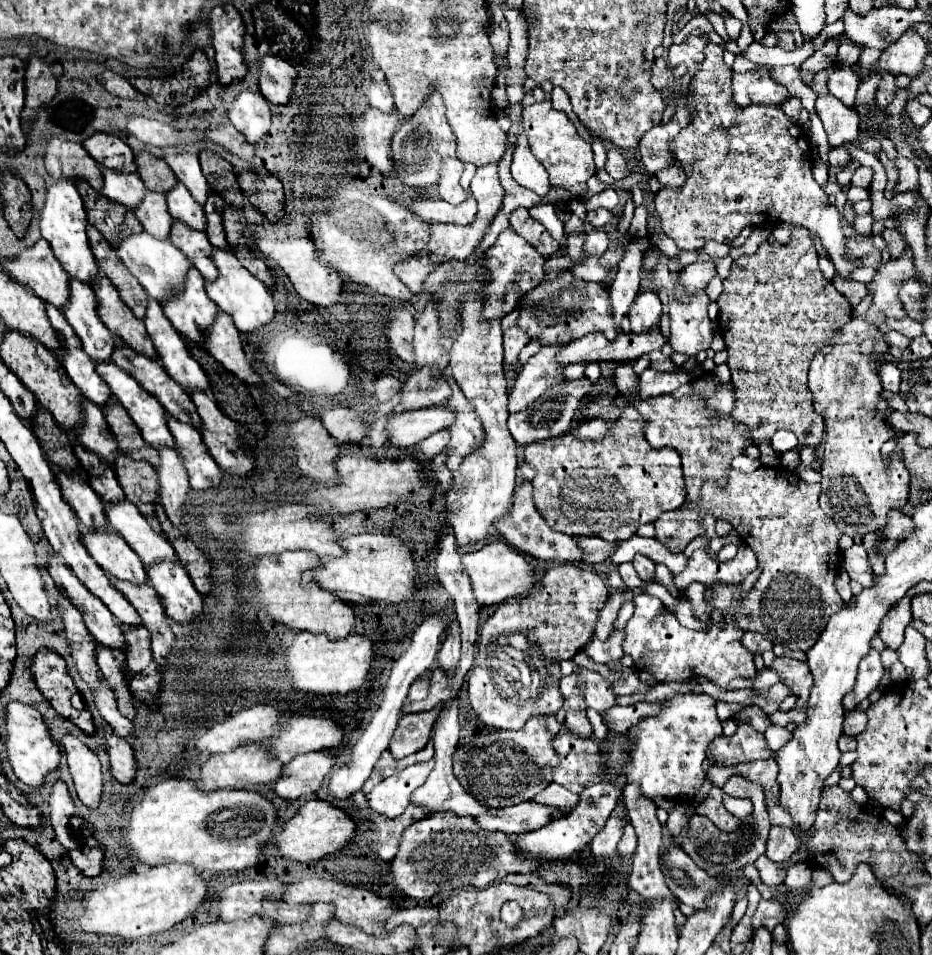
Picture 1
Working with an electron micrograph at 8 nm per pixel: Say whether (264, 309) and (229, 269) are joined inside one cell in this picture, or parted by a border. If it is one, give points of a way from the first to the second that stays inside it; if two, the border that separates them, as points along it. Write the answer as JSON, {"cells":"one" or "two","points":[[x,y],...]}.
{"cells":"one","points":[[245,290]]}

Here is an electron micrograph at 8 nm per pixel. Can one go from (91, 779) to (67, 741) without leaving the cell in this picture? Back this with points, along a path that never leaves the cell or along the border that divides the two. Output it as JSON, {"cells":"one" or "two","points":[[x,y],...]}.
{"cells":"one","points":[[79,747]]}

